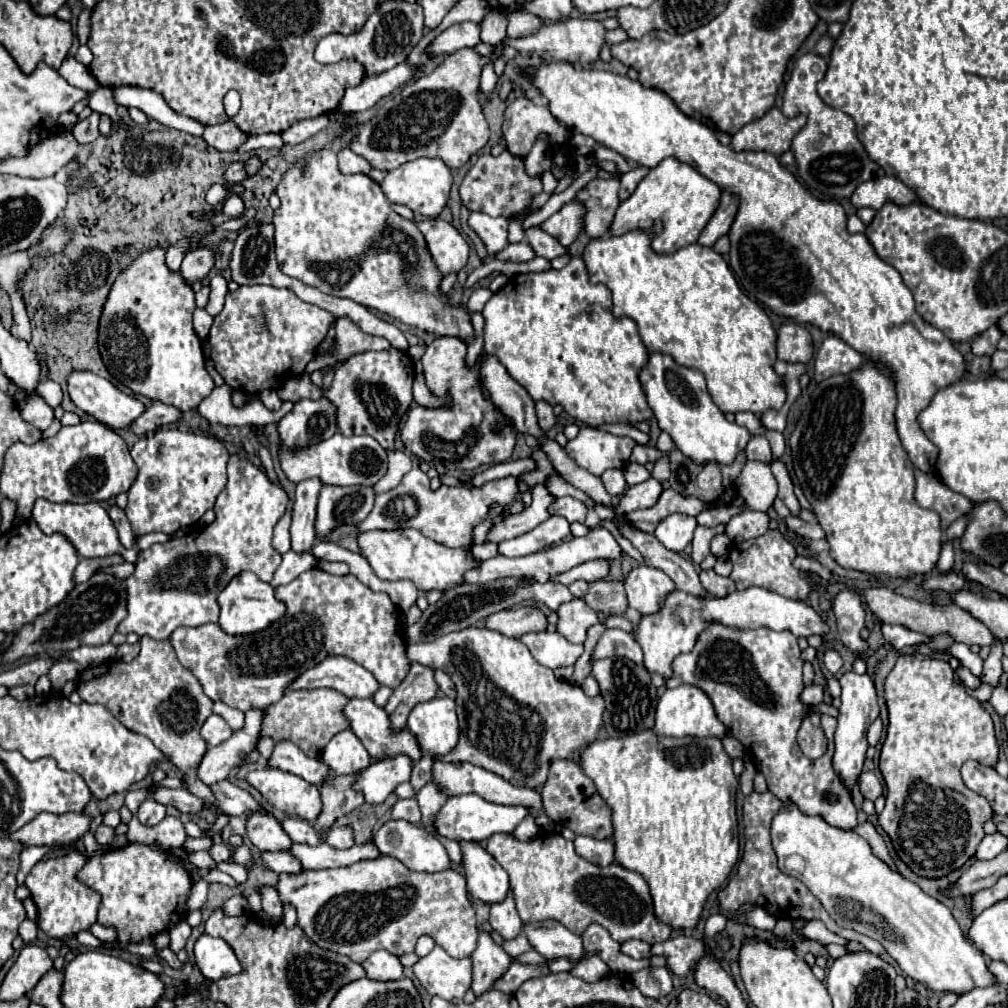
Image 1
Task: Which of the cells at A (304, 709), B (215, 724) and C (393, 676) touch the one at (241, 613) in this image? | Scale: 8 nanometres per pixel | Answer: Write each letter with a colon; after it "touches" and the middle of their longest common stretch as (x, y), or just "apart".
A: apart
B: apart
C: touches (263, 628)

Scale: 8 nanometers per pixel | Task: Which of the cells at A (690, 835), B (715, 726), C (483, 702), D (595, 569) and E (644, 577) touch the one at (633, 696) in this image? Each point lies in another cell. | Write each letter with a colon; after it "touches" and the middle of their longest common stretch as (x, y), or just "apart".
A: touches (628, 735)
B: touches (655, 713)
C: touches (603, 712)
D: apart
E: apart

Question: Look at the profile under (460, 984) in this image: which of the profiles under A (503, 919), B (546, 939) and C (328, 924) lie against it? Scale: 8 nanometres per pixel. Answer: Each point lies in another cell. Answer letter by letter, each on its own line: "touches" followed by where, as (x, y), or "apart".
A: apart
B: apart
C: touches (448, 953)

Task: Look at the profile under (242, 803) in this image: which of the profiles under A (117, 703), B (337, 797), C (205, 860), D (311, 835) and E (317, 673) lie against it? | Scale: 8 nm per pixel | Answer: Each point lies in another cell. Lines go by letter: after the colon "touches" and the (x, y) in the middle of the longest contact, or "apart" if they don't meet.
A: touches (214, 797)
B: apart
C: apart
D: apart
E: apart

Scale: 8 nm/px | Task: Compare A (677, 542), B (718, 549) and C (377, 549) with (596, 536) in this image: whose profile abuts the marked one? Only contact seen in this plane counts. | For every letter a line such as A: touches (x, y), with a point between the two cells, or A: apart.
A: apart
B: apart
C: touches (469, 570)

